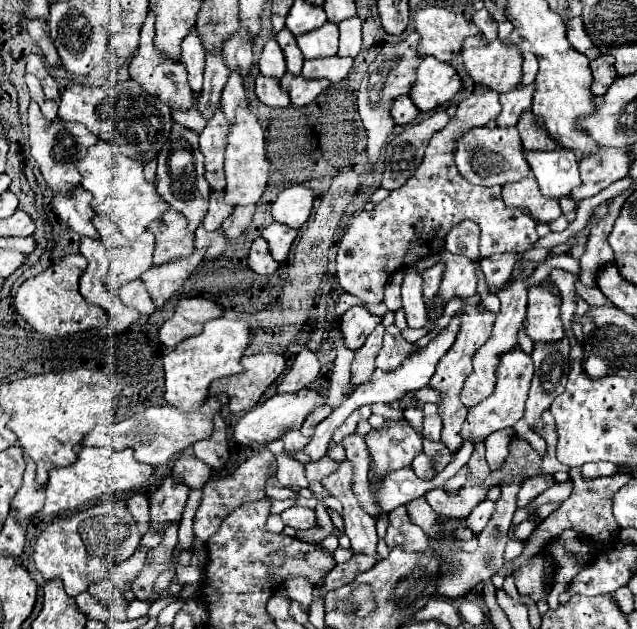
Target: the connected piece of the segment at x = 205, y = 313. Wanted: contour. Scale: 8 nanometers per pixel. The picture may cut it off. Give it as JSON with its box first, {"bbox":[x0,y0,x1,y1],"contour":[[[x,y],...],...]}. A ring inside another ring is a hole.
{"bbox":[157,298,223,348],"contour":[[[183,298],[175,308],[173,318],[159,328],[157,336],[161,344],[165,344],[167,348],[175,348],[185,338],[201,334],[203,324],[223,316],[223,312],[223,306],[207,298]]]}

